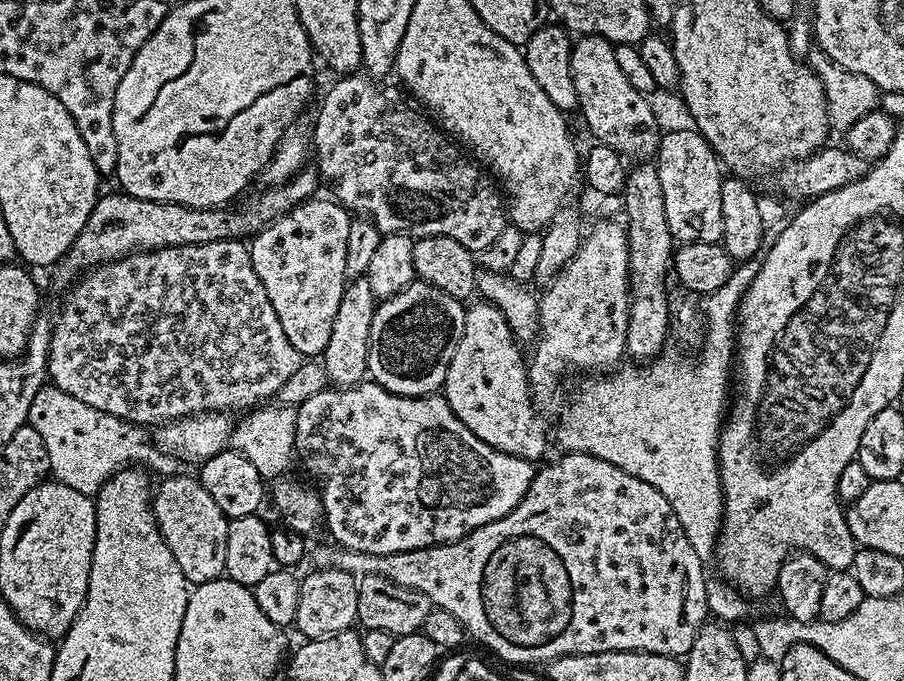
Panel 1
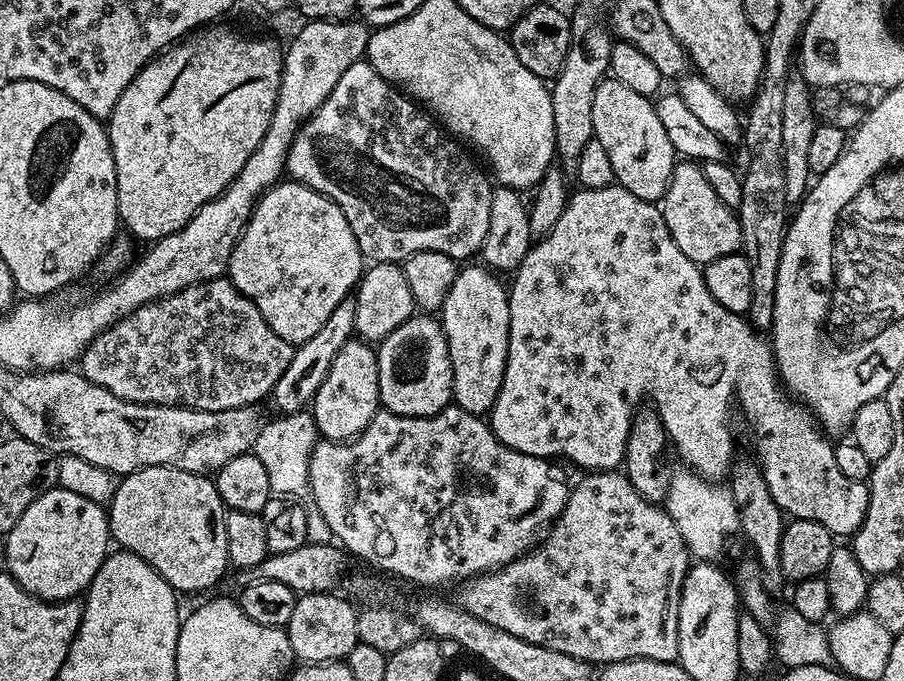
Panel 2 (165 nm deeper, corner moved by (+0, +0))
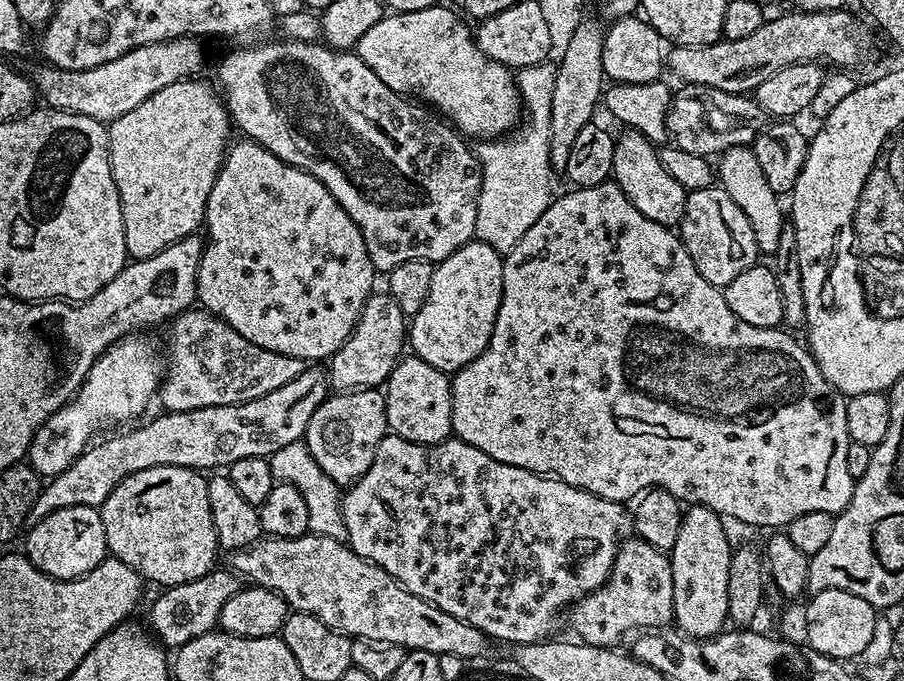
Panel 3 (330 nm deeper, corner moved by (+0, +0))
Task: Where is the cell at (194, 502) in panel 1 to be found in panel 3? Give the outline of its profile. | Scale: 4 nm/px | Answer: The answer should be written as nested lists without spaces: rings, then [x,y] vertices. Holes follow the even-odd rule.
[[[150,466],[150,470],[138,470],[138,474],[130,474],[121,484],[116,484],[114,490],[106,498],[106,502],[101,504],[98,511],[102,518],[102,530],[106,534],[108,551],[115,559],[126,562],[145,581],[160,584],[161,589],[173,588],[182,582],[194,582],[194,578],[202,578],[207,572],[213,571],[217,567],[216,555],[221,555],[222,549],[218,542],[218,534],[214,530],[214,518],[210,514],[210,494],[208,493],[208,480],[205,479],[195,468],[183,468],[182,466]]]

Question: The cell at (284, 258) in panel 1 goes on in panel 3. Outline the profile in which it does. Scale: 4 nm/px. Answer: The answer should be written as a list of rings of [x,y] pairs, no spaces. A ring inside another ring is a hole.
[[[240,138],[237,144],[235,141],[229,147],[224,157],[224,164],[220,167],[218,178],[210,190],[208,205],[204,211],[203,227],[208,228],[208,236],[206,235],[204,240],[204,253],[200,256],[200,265],[198,266],[196,298],[199,307],[203,308],[205,312],[213,312],[215,316],[222,318],[230,326],[234,326],[234,330],[238,330],[238,334],[242,334],[242,338],[254,342],[254,346],[262,346],[262,350],[274,350],[278,354],[286,354],[290,358],[298,358],[305,362],[327,361],[339,350],[342,342],[346,342],[350,338],[350,334],[362,314],[362,306],[368,301],[368,297],[373,295],[372,283],[378,279],[378,276],[370,262],[370,254],[366,250],[366,242],[362,238],[358,226],[352,221],[350,214],[346,214],[346,210],[342,210],[342,206],[334,198],[334,194],[330,194],[330,190],[326,190],[326,186],[322,186],[322,182],[318,182],[318,178],[314,178],[301,168],[295,168],[292,164],[282,162],[282,158],[270,154],[270,150],[266,150],[260,144],[255,144],[253,140]]]

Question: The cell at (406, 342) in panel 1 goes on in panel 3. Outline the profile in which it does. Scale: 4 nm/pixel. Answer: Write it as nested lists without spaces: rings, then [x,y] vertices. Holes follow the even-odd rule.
[[[408,354],[396,361],[383,393],[391,435],[429,446],[452,436],[452,382],[449,373],[430,366],[430,362],[422,362],[422,358],[415,354]]]

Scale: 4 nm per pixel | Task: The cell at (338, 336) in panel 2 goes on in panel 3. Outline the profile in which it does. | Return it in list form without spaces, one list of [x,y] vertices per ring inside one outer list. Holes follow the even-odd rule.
[[[308,366],[298,378],[294,378],[294,382],[286,382],[286,386],[278,386],[278,390],[270,390],[270,394],[262,394],[262,398],[250,402],[206,406],[202,410],[165,411],[164,416],[154,417],[141,428],[132,428],[121,436],[112,436],[101,444],[93,443],[85,448],[73,464],[41,487],[28,515],[28,524],[37,524],[54,510],[66,506],[99,509],[116,484],[130,478],[130,474],[138,474],[138,470],[150,470],[150,466],[220,470],[238,462],[238,458],[272,457],[284,446],[303,441],[310,418],[314,418],[314,410],[318,410],[329,392],[325,369]]]

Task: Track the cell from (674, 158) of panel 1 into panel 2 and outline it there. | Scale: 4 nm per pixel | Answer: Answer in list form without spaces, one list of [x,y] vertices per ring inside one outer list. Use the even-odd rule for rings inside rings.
[[[684,158],[673,168],[662,211],[672,240],[678,242],[678,250],[695,264],[703,266],[714,262],[714,258],[726,258],[726,254],[741,251],[739,215],[714,194],[714,186],[706,182],[706,174],[699,163]]]

